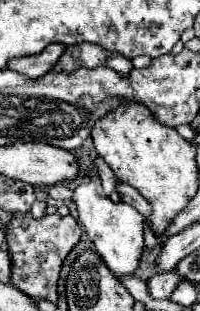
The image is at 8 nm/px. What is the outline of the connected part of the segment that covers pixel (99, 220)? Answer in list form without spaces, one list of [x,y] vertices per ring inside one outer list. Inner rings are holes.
[[[93,160],[89,162],[86,169],[82,169],[82,179],[80,185],[74,189],[74,205],[78,209],[78,221],[84,225],[90,241],[94,243],[96,251],[104,259],[104,263],[110,267],[110,271],[120,277],[120,275],[130,275],[138,267],[138,259],[142,255],[144,247],[144,217],[128,203],[112,203],[110,197],[102,191],[98,171],[93,165]]]

